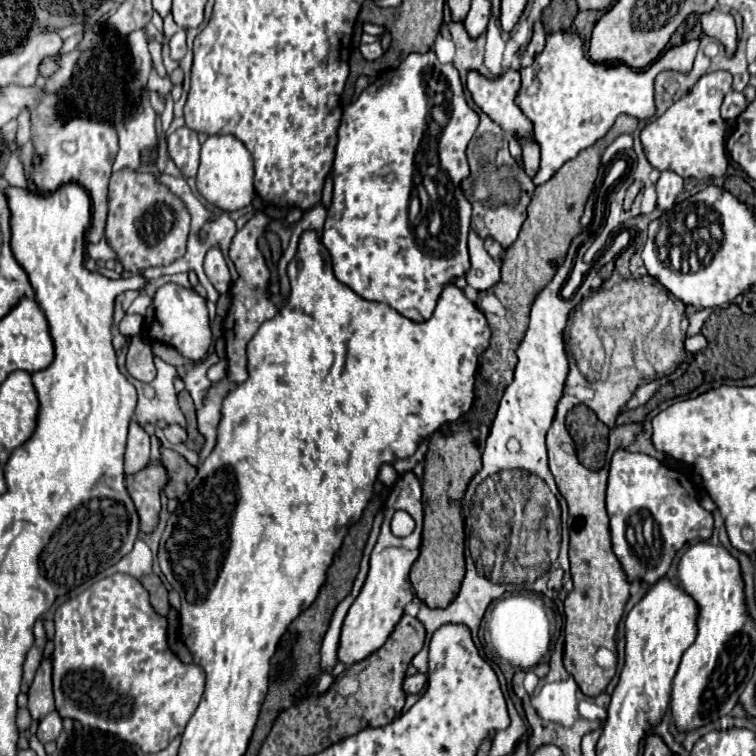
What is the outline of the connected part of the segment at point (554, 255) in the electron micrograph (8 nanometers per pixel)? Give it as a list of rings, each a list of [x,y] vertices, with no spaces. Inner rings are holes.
[[[628,115],[618,117],[614,127],[606,133],[606,137],[602,137],[592,149],[584,149],[584,153],[580,153],[580,157],[574,157],[572,161],[564,163],[558,169],[556,177],[552,177],[552,181],[546,181],[544,185],[536,187],[536,191],[532,195],[532,203],[528,207],[528,219],[522,225],[520,237],[516,239],[514,245],[510,245],[506,249],[504,261],[502,261],[500,285],[496,285],[492,289],[494,295],[500,299],[500,303],[506,305],[506,315],[504,317],[488,315],[492,339],[490,339],[490,347],[480,357],[478,379],[482,379],[482,381],[476,385],[476,401],[484,401],[484,425],[486,427],[492,423],[492,417],[498,409],[500,395],[504,393],[504,387],[508,385],[506,383],[508,375],[512,379],[512,373],[516,367],[516,349],[528,329],[528,315],[530,315],[532,301],[546,287],[546,283],[552,281],[556,269],[564,263],[564,257],[566,257],[566,251],[568,251],[572,239],[576,235],[580,235],[580,231],[582,231],[580,217],[582,217],[584,205],[594,189],[598,169],[600,169],[600,157],[618,135],[622,135],[622,133],[632,135],[636,131],[636,127],[638,127],[638,121],[634,117],[628,117]],[[552,217],[554,217],[554,223],[552,223]],[[494,395],[498,395],[498,397],[494,397]]]

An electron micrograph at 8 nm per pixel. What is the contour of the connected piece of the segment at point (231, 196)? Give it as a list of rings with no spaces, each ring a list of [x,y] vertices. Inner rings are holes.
[[[212,135],[200,151],[200,167],[196,173],[198,193],[222,211],[236,211],[252,203],[254,197],[254,161],[250,151],[234,135]]]

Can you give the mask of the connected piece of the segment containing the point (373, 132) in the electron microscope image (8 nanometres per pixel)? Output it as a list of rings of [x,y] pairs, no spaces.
[[[432,49],[426,51],[426,53],[410,53],[398,65],[396,77],[394,75],[390,79],[378,77],[374,83],[370,83],[360,93],[360,97],[354,103],[346,105],[342,109],[342,119],[340,119],[340,127],[338,127],[334,169],[332,169],[334,195],[332,195],[332,203],[328,207],[328,219],[324,223],[322,241],[330,251],[332,267],[334,267],[336,277],[340,281],[344,281],[350,289],[360,293],[360,297],[370,299],[370,301],[384,301],[384,303],[392,305],[398,313],[404,313],[404,317],[408,317],[412,321],[426,321],[432,315],[432,309],[436,307],[436,301],[440,297],[440,289],[444,289],[444,285],[452,283],[456,277],[460,277],[460,275],[464,275],[468,271],[470,263],[468,263],[466,239],[468,239],[468,229],[470,229],[472,207],[470,207],[470,201],[466,199],[460,183],[462,183],[464,177],[470,175],[468,163],[466,163],[466,145],[472,139],[472,135],[476,131],[476,125],[478,125],[478,115],[466,103],[464,87],[462,87],[458,69],[452,63],[442,65],[436,59],[436,53]]]

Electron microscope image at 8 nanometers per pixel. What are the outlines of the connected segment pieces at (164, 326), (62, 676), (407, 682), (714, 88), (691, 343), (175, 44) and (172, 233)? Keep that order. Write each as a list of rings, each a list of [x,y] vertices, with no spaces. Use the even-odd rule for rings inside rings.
[[[166,283],[166,285],[158,287],[152,299],[154,301],[144,315],[144,327],[148,323],[148,339],[174,347],[182,357],[186,357],[194,363],[202,361],[208,355],[208,349],[212,343],[206,299],[202,295],[198,295],[194,289],[186,289],[176,283]]]
[[[116,573],[94,583],[78,597],[60,605],[54,623],[54,697],[62,719],[78,721],[84,729],[114,733],[138,745],[142,753],[158,753],[184,733],[204,693],[206,673],[196,663],[182,663],[170,651],[166,637],[168,621],[152,609],[148,591],[138,579]]]
[[[416,673],[416,675],[410,675],[404,679],[404,691],[406,693],[420,693],[422,687],[426,685],[428,677],[424,673]]]
[[[714,71],[704,75],[692,91],[676,101],[662,117],[642,129],[642,145],[648,161],[658,171],[674,171],[680,177],[722,177],[728,169],[726,153],[726,121],[720,115],[724,95],[732,91],[732,75]]]
[[[692,335],[692,337],[686,337],[686,349],[690,353],[698,353],[698,351],[704,351],[708,347],[708,341],[704,335]]]
[[[186,31],[176,33],[176,35],[170,39],[168,47],[170,47],[170,57],[172,57],[174,61],[180,61],[180,59],[186,55]]]
[[[122,169],[112,173],[108,189],[108,223],[106,241],[118,255],[122,267],[134,275],[142,273],[146,267],[170,265],[180,259],[186,251],[186,241],[190,233],[190,217],[184,203],[172,197],[158,177],[150,173],[136,173],[132,169]]]

